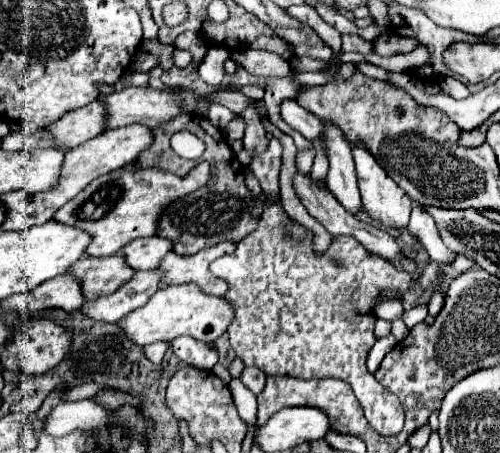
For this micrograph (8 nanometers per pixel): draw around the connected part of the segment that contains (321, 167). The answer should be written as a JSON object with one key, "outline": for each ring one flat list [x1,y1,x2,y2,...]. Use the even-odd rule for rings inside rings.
{"outline":[[313,141,312,145,316,151,316,156,311,168,310,176,313,180,326,182,329,167,328,159,319,141]]}

